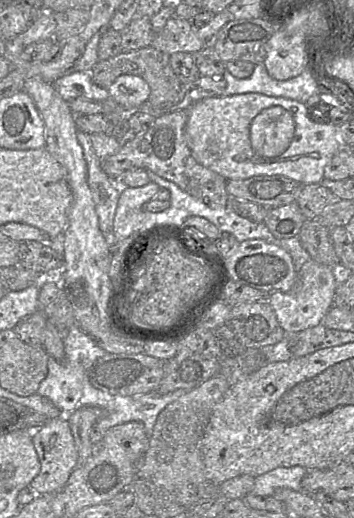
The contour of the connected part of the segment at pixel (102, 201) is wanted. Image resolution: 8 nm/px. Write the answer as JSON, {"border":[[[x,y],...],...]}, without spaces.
{"border":[[[78,130],[77,139],[83,148],[87,164],[87,182],[98,216],[99,228],[104,235],[111,236],[121,186],[103,170],[102,161],[92,148],[90,135]]]}

